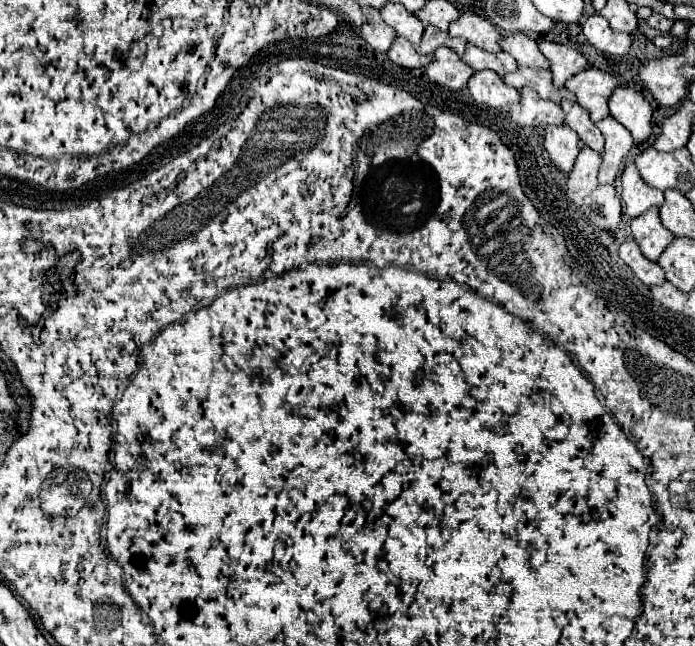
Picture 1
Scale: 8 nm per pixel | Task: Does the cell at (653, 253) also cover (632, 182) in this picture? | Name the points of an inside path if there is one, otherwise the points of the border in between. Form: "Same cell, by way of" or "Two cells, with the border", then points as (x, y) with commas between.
Two cells, with the border (632, 219), (636, 218), (637, 216), (640, 216), (641, 214), (643, 214), (643, 212), (649, 210), (650, 207), (659, 207)

